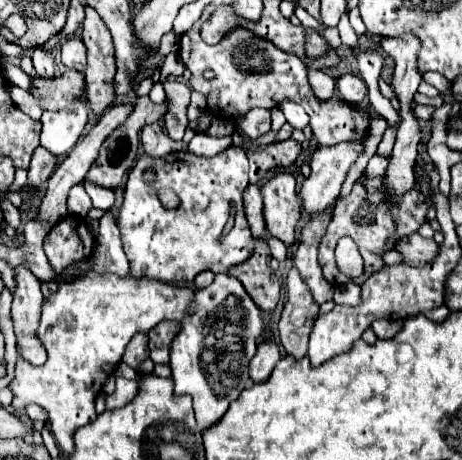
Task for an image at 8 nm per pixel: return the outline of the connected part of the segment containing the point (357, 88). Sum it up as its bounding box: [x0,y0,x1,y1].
[337,74,367,104]

